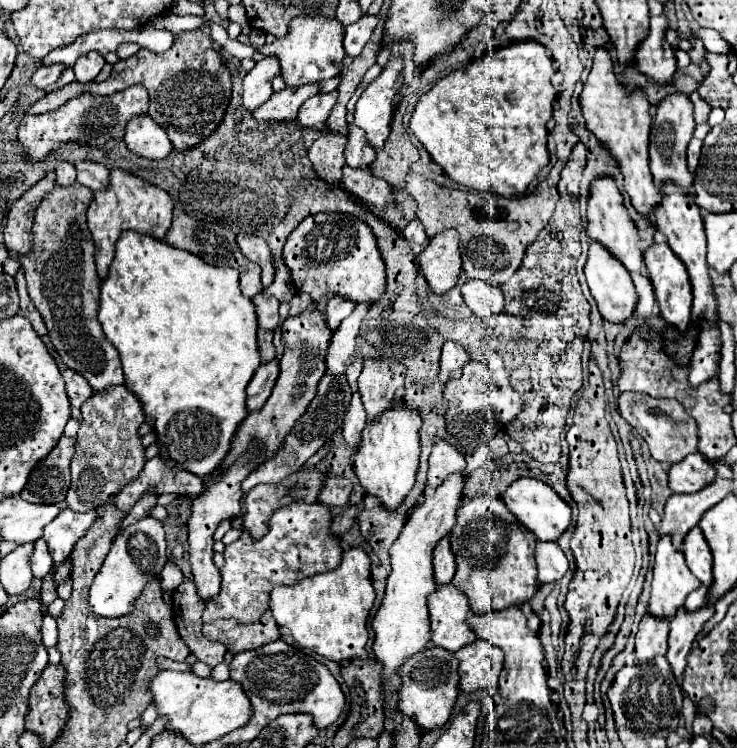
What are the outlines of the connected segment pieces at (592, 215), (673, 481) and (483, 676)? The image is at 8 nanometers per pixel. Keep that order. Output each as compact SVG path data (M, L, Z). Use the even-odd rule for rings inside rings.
M604 176L604 178L598 178L592 182L592 196L588 200L588 238L592 242L598 242L602 244L616 260L620 260L624 264L624 268L628 272L636 272L636 274L644 274L644 258L642 258L642 252L638 250L638 230L634 226L634 222L630 220L624 204L622 204L622 194L618 192L616 188L616 182L614 178L610 176Z
M690 454L686 460L672 464L670 472L670 490L674 494L694 494L716 480L714 466L702 454Z
M476 640L454 654L460 660L460 690L464 694L488 690L494 694L498 690L498 676L502 672L502 652L486 640Z

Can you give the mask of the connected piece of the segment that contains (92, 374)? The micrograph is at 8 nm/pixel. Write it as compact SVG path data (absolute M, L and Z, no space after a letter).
M54 186L50 196L40 204L34 216L34 252L20 256L20 266L26 268L28 294L44 318L48 336L62 362L82 374L94 390L116 386L124 382L124 372L116 348L106 340L102 326L98 322L98 300L100 300L100 280L94 268L94 244L90 244L90 230L86 228L86 210L90 206L90 190L84 186Z

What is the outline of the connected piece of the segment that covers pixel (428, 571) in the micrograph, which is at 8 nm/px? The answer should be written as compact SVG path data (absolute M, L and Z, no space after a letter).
M464 474L462 476L448 476L446 484L438 486L432 494L426 494L424 502L410 512L410 518L406 526L402 528L400 536L390 546L390 576L386 582L386 594L382 600L380 610L376 612L372 620L372 628L376 632L374 640L374 654L384 664L384 686L386 686L386 704L392 712L394 732L398 730L398 724L402 720L402 714L396 710L398 700L398 686L400 676L398 666L406 662L408 656L420 652L426 642L430 640L430 620L428 620L428 594L436 590L434 584L434 568L432 568L432 552L438 540L448 536L450 528L456 520L456 510L462 504L462 488L464 488Z

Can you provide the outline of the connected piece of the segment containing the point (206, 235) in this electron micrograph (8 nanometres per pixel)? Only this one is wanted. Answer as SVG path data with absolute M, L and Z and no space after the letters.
M176 210L174 212L174 220L172 220L172 230L166 234L166 244L174 246L174 248L180 248L180 250L186 250L198 258L202 258L204 262L212 264L212 266L220 266L220 264L226 264L230 268L236 268L240 272L240 288L242 288L242 294L246 298L254 298L258 292L262 292L262 282L260 282L260 266L250 262L238 248L236 244L236 234L226 228L226 226L220 226L220 224L214 224L214 222L200 222L200 220L194 220L190 218L186 212L182 210Z

